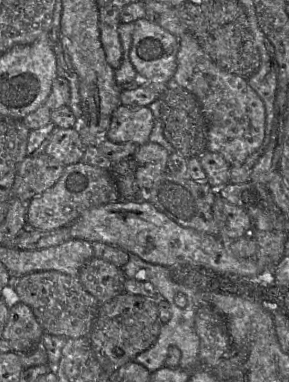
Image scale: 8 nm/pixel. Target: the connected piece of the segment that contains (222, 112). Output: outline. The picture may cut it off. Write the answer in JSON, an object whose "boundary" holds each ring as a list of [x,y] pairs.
{"boundary":[[[187,32],[179,37],[177,69],[167,87],[182,87],[199,100],[209,124],[207,152],[221,154],[232,167],[243,165],[249,155],[258,150],[266,135],[266,110],[259,95],[248,84],[247,77],[229,73],[220,68],[202,49],[195,37]]]}

